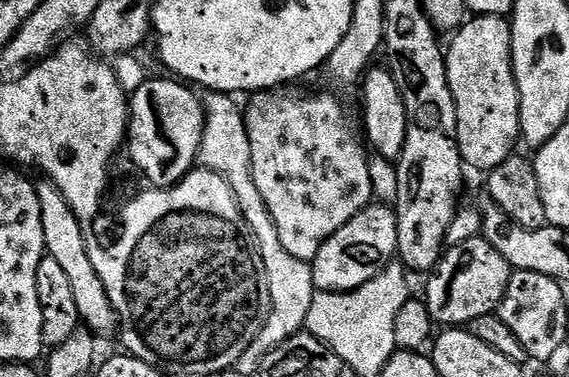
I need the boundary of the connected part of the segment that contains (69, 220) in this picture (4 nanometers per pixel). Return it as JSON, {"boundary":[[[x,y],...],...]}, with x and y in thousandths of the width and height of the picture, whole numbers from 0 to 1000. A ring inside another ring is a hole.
{"boundary":[[[70,485],[67,504],[72,584],[79,599],[81,676],[100,684],[100,698],[111,708],[121,735],[121,751],[128,756],[128,790],[135,798],[141,851],[176,894],[188,891],[193,881],[200,883],[206,870],[206,841],[178,737],[170,737],[170,716],[163,716],[163,695],[156,695],[156,663],[149,663],[149,631],[139,584],[128,568],[121,536],[114,536],[114,525],[95,488]]]}

